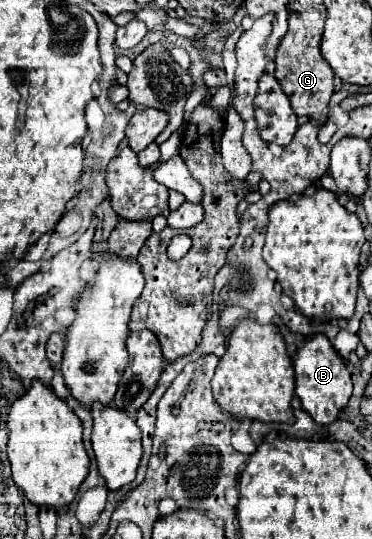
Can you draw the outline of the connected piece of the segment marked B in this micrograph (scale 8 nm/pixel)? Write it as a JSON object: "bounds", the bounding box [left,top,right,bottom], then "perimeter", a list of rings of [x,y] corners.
{"bounds":[292,333,352,425],"perimeter":[[[316,333],[306,337],[304,345],[292,357],[294,371],[296,371],[296,395],[304,407],[312,415],[312,419],[320,425],[328,425],[338,419],[338,413],[344,409],[352,395],[352,381],[350,371],[346,369],[344,359],[334,351],[332,343],[326,335]]]}

